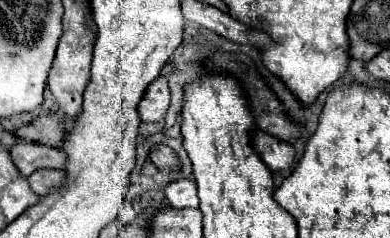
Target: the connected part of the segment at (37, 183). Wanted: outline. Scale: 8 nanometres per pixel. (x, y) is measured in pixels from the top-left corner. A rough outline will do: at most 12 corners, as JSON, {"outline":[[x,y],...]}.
{"outline":[[36,169],[28,177],[30,189],[42,197],[58,187],[64,171]]}

